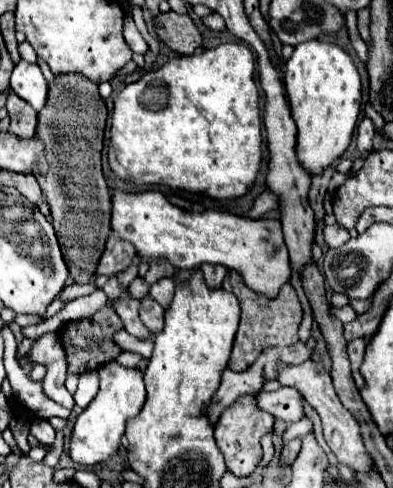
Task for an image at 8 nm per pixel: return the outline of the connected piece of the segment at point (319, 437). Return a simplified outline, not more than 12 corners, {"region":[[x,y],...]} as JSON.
{"region":[[314,424],[318,444],[327,454],[330,463],[336,465],[336,458],[324,439],[320,424]]}

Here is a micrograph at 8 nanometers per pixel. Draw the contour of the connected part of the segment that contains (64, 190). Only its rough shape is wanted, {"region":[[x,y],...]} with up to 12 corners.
{"region":[[79,73],[55,75],[35,135],[37,181],[77,283],[111,231],[101,171],[107,107]]}

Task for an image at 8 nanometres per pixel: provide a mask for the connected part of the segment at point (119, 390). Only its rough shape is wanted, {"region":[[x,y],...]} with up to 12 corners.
{"region":[[109,361],[77,417],[69,457],[109,459],[145,403],[143,373]]}

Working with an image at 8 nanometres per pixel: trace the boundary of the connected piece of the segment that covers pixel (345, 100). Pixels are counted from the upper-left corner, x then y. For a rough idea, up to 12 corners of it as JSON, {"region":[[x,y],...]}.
{"region":[[307,41],[285,63],[297,155],[321,175],[361,105],[353,59]]}

